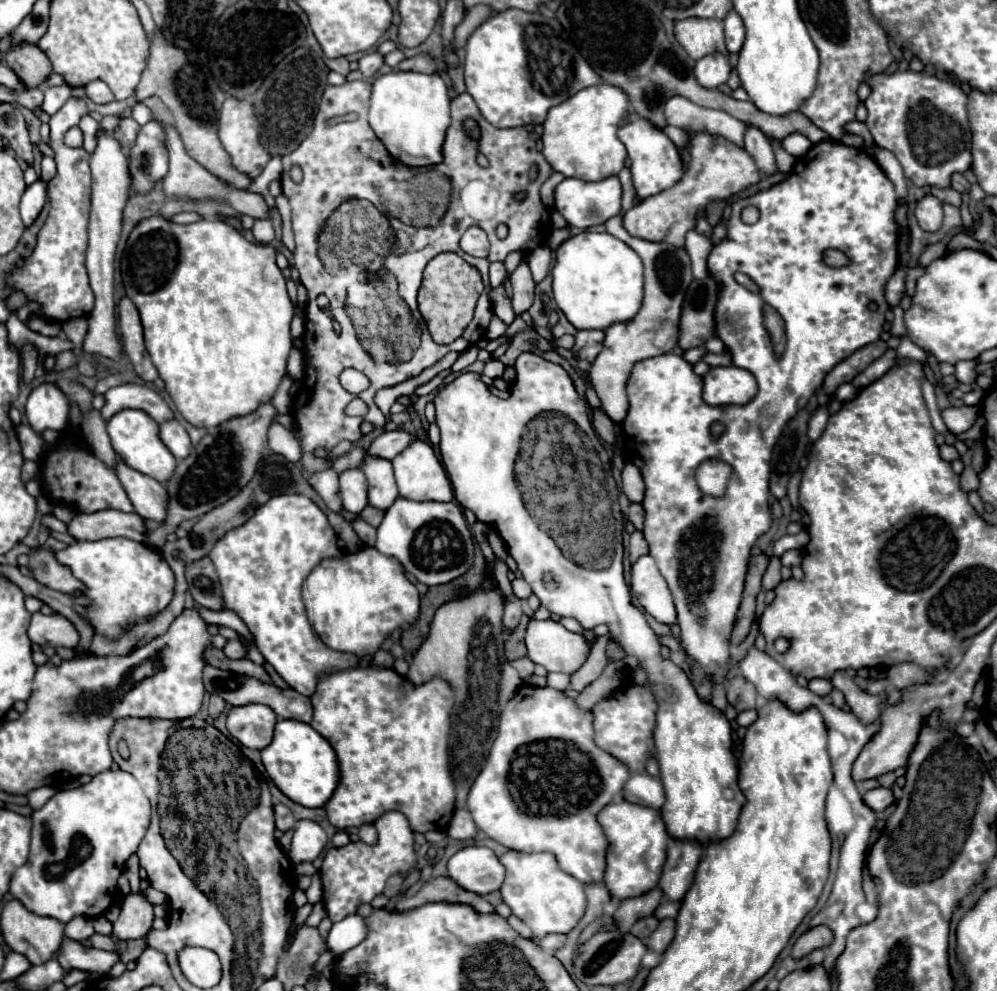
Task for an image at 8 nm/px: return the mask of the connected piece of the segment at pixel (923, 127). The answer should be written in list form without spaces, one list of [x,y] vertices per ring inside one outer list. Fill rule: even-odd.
[[[910,70],[890,76],[874,74],[866,82],[872,88],[872,94],[864,102],[868,108],[866,126],[876,146],[894,152],[906,178],[916,186],[948,188],[954,172],[964,172],[972,166],[966,94],[960,86]]]

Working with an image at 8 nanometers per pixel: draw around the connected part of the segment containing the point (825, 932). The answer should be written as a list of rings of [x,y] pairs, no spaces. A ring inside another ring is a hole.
[[[826,926],[810,928],[806,934],[802,934],[802,936],[796,940],[796,944],[794,944],[794,948],[792,948],[792,958],[794,958],[794,960],[800,960],[800,958],[804,958],[806,954],[810,954],[812,950],[824,948],[824,946],[828,946],[830,942],[832,942],[832,932],[830,932],[830,928],[826,928]]]

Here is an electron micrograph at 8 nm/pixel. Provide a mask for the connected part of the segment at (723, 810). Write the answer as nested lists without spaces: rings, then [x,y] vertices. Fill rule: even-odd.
[[[524,352],[518,356],[514,370],[517,380],[506,400],[494,396],[474,372],[460,374],[434,398],[436,422],[442,432],[440,454],[454,486],[454,496],[464,508],[472,510],[478,520],[496,528],[508,552],[518,562],[522,578],[530,584],[542,606],[558,616],[576,618],[586,630],[606,624],[622,650],[638,658],[638,666],[646,672],[646,684],[658,704],[654,746],[666,792],[662,820],[666,822],[668,834],[678,840],[698,840],[700,844],[708,844],[714,838],[726,838],[734,832],[740,810],[746,804],[746,796],[738,786],[738,762],[732,752],[730,722],[722,710],[696,694],[694,684],[680,666],[662,658],[662,644],[648,626],[644,614],[632,604],[630,590],[624,582],[620,532],[616,532],[612,566],[604,570],[586,570],[570,562],[556,542],[540,530],[526,510],[516,486],[514,464],[520,452],[520,438],[526,424],[544,410],[566,414],[592,438],[594,448],[604,448],[592,424],[588,426],[586,402],[580,398],[574,382],[560,364]]]

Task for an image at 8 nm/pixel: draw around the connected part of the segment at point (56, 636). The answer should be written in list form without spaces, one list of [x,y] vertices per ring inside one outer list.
[[[42,612],[32,614],[28,636],[36,644],[48,644],[52,648],[58,648],[58,646],[76,648],[78,640],[80,640],[80,634],[76,632],[76,628],[72,626],[70,620],[66,620],[60,614],[46,616]]]

